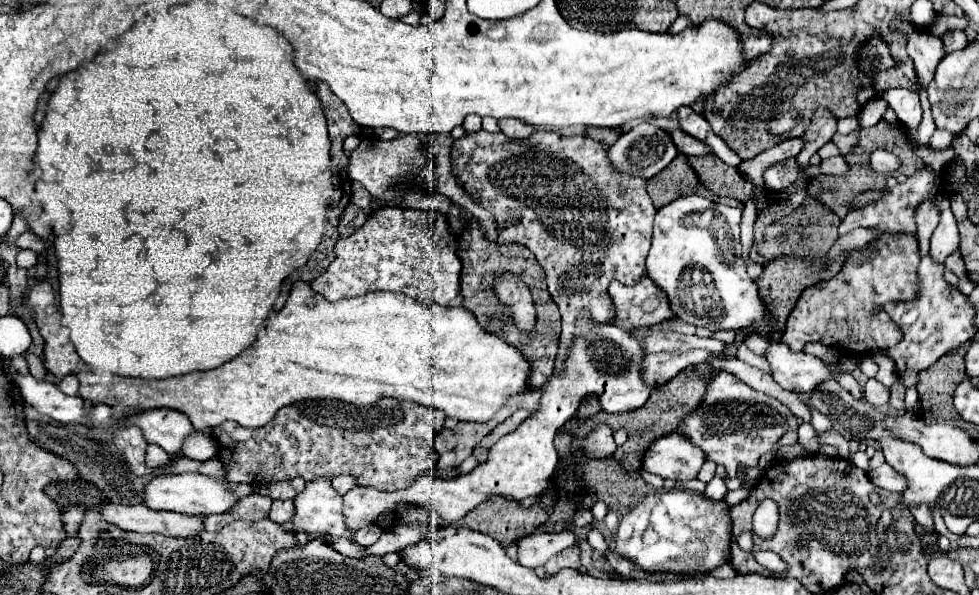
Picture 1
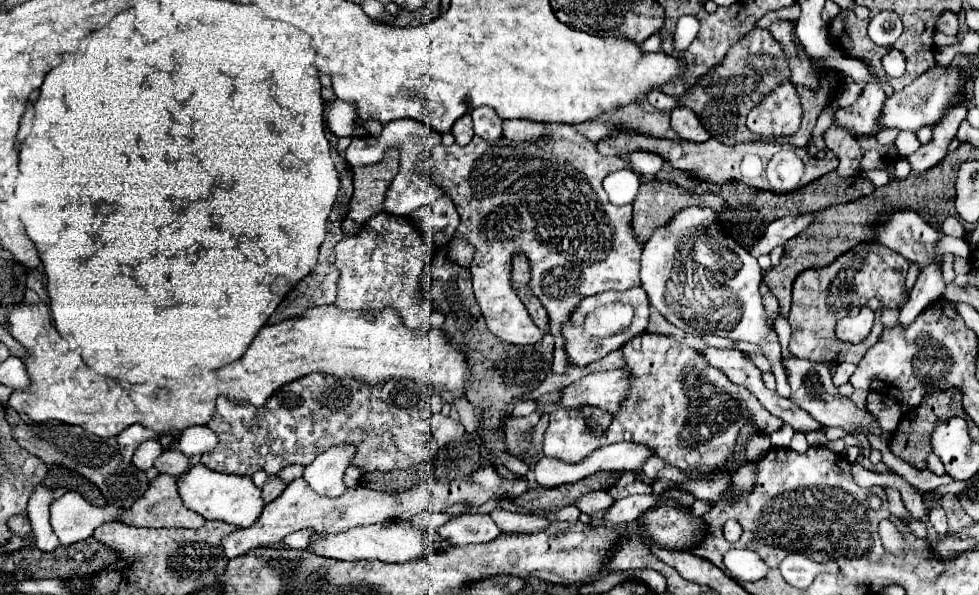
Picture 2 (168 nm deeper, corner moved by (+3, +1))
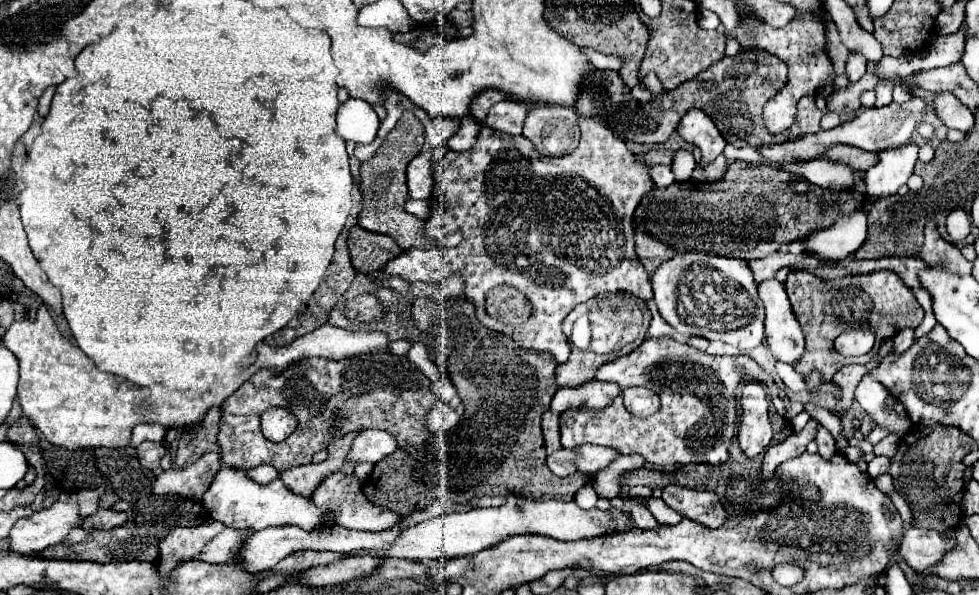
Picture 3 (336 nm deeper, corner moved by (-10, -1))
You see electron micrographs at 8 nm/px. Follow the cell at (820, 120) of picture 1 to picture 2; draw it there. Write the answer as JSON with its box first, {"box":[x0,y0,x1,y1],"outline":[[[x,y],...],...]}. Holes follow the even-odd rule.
{"box":[836,82,886,136],"outline":[[[874,82],[864,84],[860,98],[852,106],[838,108],[836,124],[852,130],[856,136],[864,132],[874,134],[876,132],[874,128],[878,128],[878,116],[880,116],[884,100],[886,100],[886,94],[882,92],[882,88],[878,88],[878,84]]]}

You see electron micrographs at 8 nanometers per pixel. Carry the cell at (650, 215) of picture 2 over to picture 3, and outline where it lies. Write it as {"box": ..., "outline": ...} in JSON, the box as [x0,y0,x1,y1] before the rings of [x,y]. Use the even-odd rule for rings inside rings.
{"box":[635,230,675,274],"outline":[[[637,230],[635,234],[635,252],[639,254],[641,262],[647,266],[649,274],[653,274],[661,262],[671,258],[671,254],[675,254],[671,246],[661,242],[657,236],[647,234],[645,230]]]}

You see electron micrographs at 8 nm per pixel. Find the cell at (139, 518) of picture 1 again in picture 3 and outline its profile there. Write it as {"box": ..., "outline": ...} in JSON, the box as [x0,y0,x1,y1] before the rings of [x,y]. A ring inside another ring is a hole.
{"box":[9,494,85,554],"outline":[[[61,494],[57,498],[57,502],[53,502],[51,508],[37,510],[31,516],[19,518],[19,522],[15,522],[15,526],[9,534],[9,540],[11,540],[9,548],[13,552],[19,552],[19,554],[33,554],[33,552],[45,550],[49,546],[61,544],[71,530],[83,528],[83,522],[85,522],[85,518],[79,514],[79,504],[77,504],[75,494]]]}

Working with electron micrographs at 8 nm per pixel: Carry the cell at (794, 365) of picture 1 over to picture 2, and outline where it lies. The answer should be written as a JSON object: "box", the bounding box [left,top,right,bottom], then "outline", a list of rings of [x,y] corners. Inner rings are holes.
{"box":[640,208,790,398],"outline":[[[686,208],[666,226],[658,228],[642,250],[640,278],[650,306],[686,334],[716,334],[728,340],[758,344],[772,364],[776,392],[784,398],[790,396],[778,336],[764,322],[764,308],[758,290],[762,268],[750,252],[720,230],[712,208]]]}

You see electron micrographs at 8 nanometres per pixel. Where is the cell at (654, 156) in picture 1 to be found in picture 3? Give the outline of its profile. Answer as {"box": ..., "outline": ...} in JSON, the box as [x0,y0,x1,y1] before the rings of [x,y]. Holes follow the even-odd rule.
{"box":[651,166,675,188],"outline":[[[655,166],[651,170],[651,180],[657,188],[667,188],[671,184],[675,184],[675,174],[673,174],[673,168],[671,166]]]}

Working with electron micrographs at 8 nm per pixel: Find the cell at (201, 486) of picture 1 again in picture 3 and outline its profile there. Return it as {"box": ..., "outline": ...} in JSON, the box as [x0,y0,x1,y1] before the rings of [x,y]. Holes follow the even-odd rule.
{"box":[201,468,331,530],"outline":[[[221,468],[215,474],[209,490],[201,498],[201,504],[213,520],[219,520],[225,526],[239,528],[239,530],[243,528],[261,530],[267,526],[285,526],[285,524],[291,524],[291,526],[295,524],[303,530],[315,530],[331,522],[325,510],[319,510],[309,498],[289,492],[279,478],[271,484],[261,486],[251,478],[247,478],[243,470],[231,470],[231,468]]]}

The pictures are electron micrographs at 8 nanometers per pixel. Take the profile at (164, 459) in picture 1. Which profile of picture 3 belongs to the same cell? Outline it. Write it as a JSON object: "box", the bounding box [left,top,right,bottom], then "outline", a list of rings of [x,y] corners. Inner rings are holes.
{"box":[137,442,167,470],"outline":[[[147,442],[147,444],[143,444],[143,446],[139,446],[139,448],[137,448],[137,458],[139,458],[139,462],[141,462],[145,468],[155,470],[155,468],[159,466],[161,458],[165,456],[165,452],[167,452],[165,444]]]}

